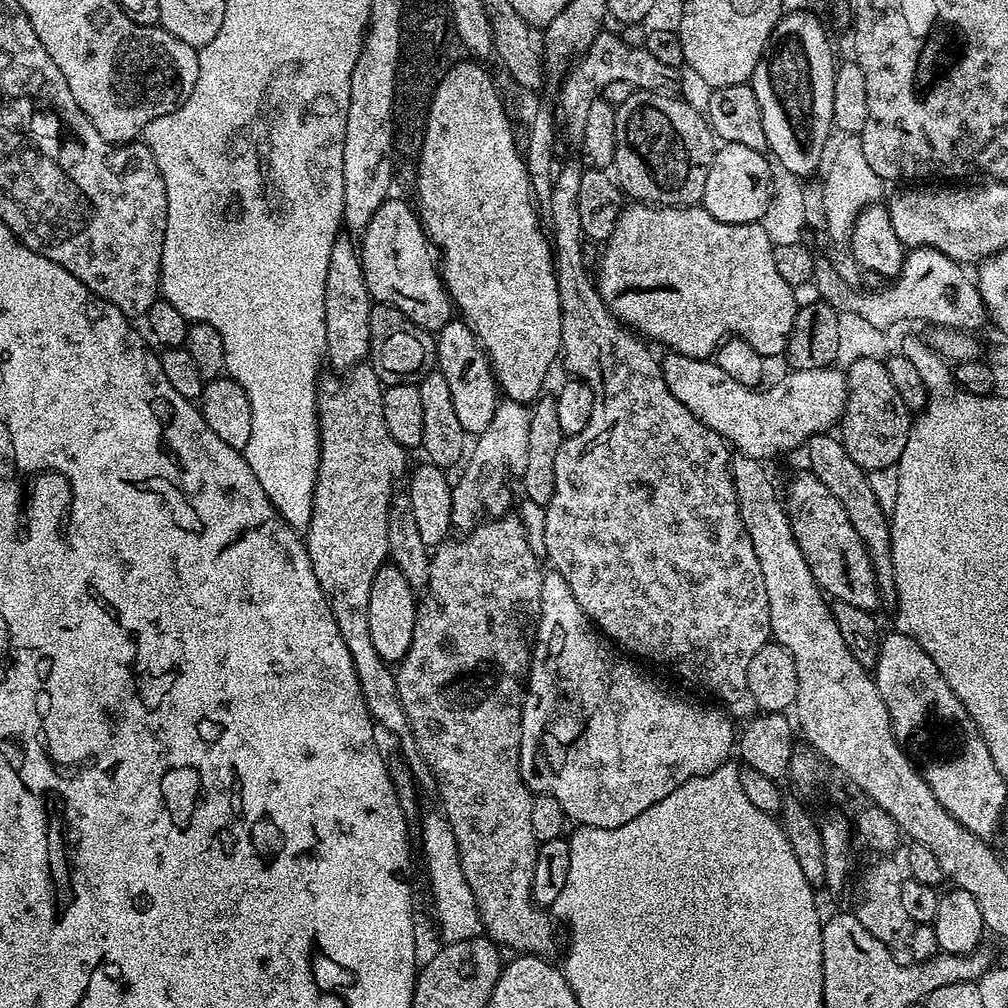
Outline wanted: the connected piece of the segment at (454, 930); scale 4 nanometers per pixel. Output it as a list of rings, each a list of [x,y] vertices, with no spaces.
[[[425,815],[424,826],[424,868],[428,871],[428,888],[432,891],[432,908],[436,911],[436,920],[440,923],[440,936],[444,944],[453,944],[469,940],[481,935],[482,925],[478,906],[474,902],[474,894],[470,894],[470,886],[466,882],[466,874],[462,874],[460,851],[452,828],[443,815]]]

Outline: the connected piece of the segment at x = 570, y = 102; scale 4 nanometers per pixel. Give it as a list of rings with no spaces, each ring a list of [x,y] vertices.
[[[611,30],[600,33],[598,38],[569,68],[567,76],[564,77],[560,88],[560,116],[564,119],[562,132],[568,135],[568,144],[576,150],[583,149],[584,127],[586,126],[586,113],[590,111],[590,102],[594,102],[604,93],[610,82],[622,82],[630,80],[638,82],[641,92],[666,92],[671,93],[676,84],[677,69],[670,65],[658,62],[646,47],[628,45],[620,34]]]

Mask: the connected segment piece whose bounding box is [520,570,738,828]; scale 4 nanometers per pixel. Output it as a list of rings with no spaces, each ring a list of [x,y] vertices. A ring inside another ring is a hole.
[[[554,570],[545,571],[542,578],[542,602],[540,603],[540,620],[536,624],[536,642],[532,646],[532,663],[526,677],[524,709],[520,719],[520,773],[528,789],[538,796],[549,796],[562,806],[565,817],[569,821],[577,820],[577,825],[586,828],[617,828],[642,814],[642,810],[650,810],[666,794],[674,794],[682,782],[690,782],[690,778],[698,778],[710,774],[716,768],[729,763],[734,745],[738,740],[737,729],[732,729],[732,720],[720,708],[711,708],[700,700],[691,700],[664,684],[659,684],[648,672],[639,668],[635,659],[629,658],[613,641],[605,638],[588,615],[578,606],[578,598],[574,598],[566,578]]]

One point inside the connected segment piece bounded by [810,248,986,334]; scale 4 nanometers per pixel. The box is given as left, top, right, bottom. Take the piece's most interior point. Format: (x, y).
(931, 286)

